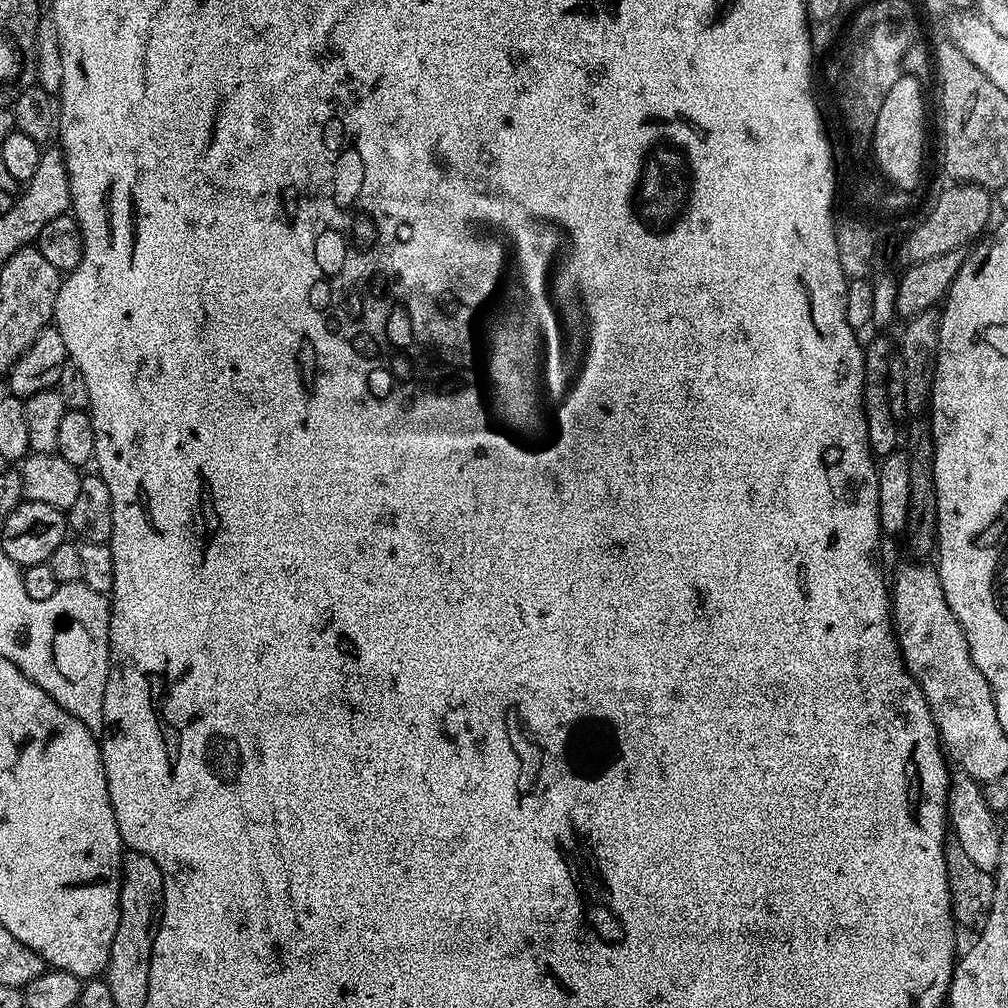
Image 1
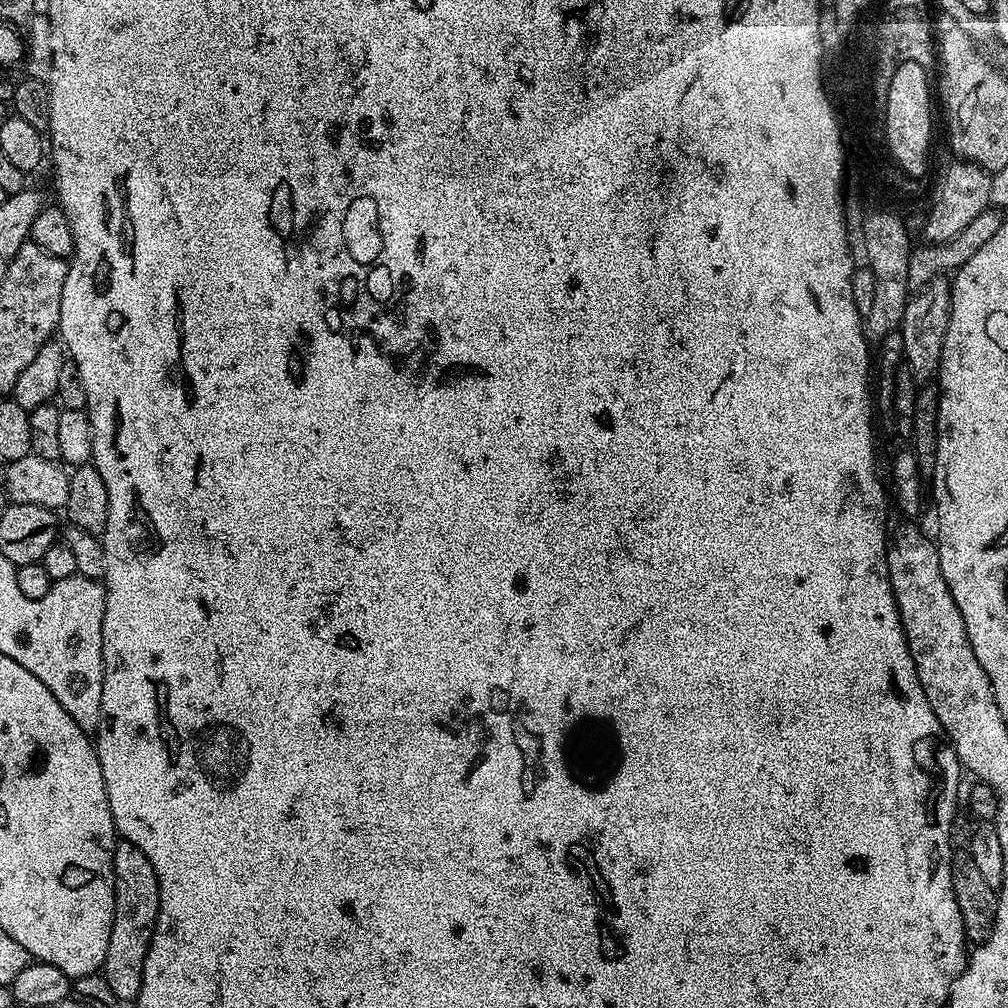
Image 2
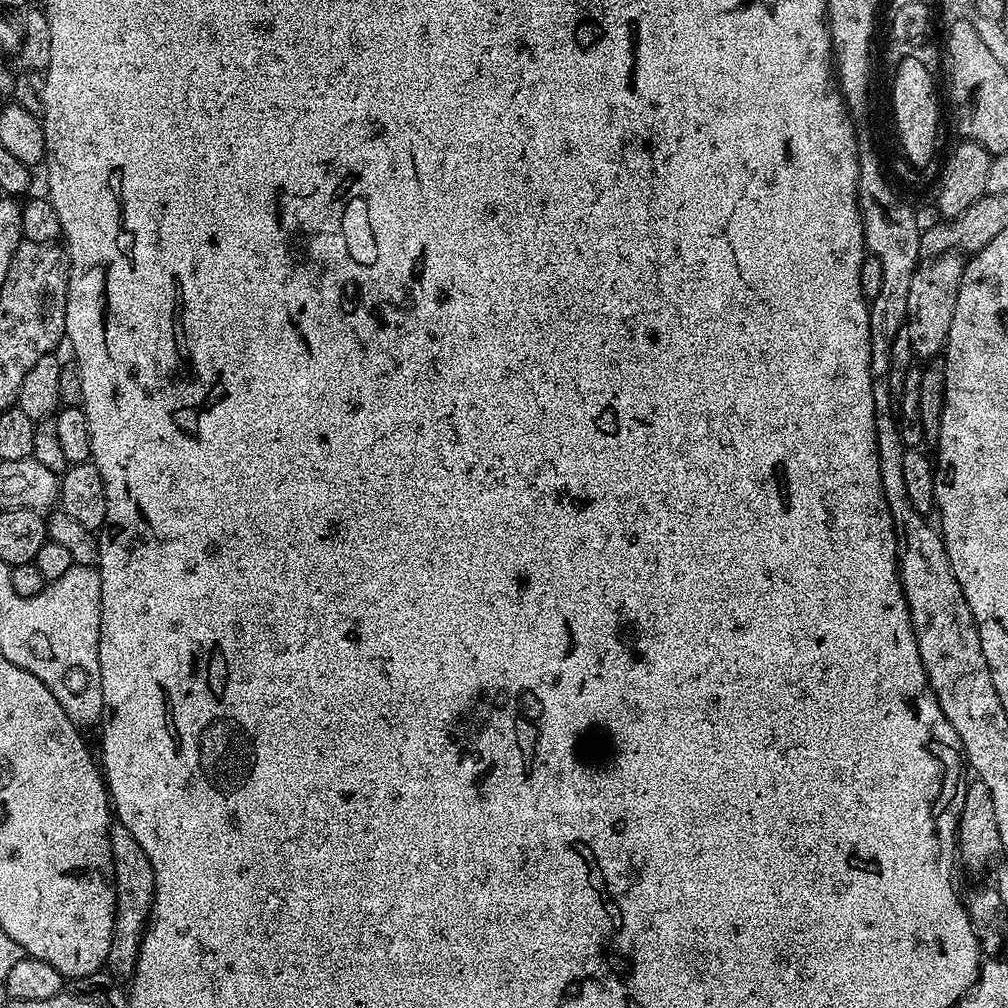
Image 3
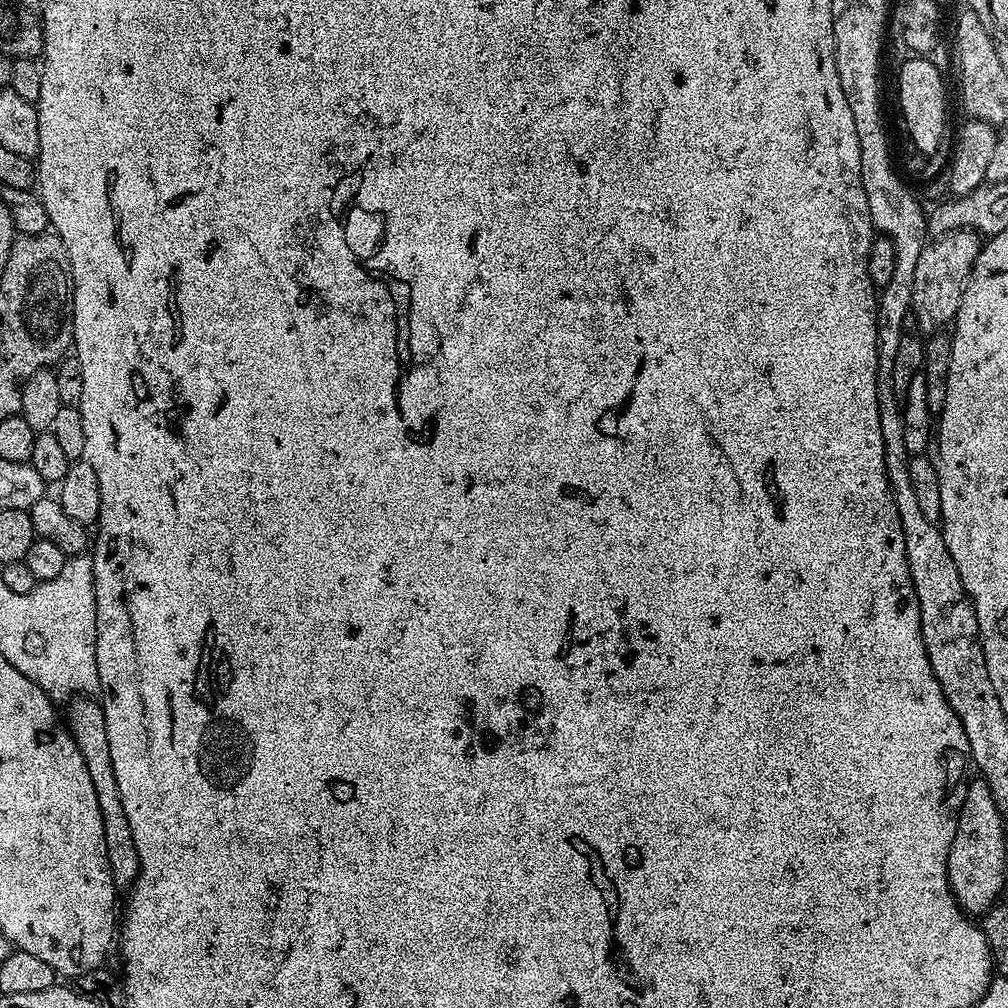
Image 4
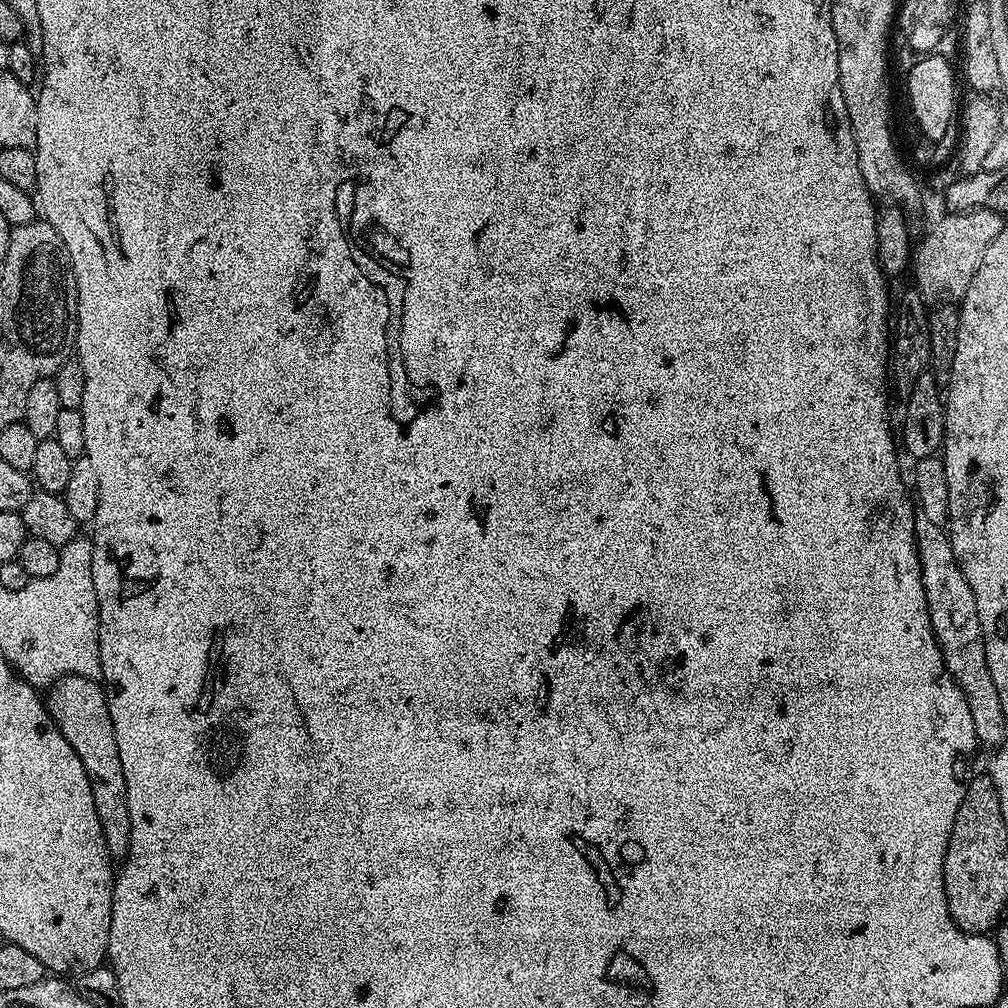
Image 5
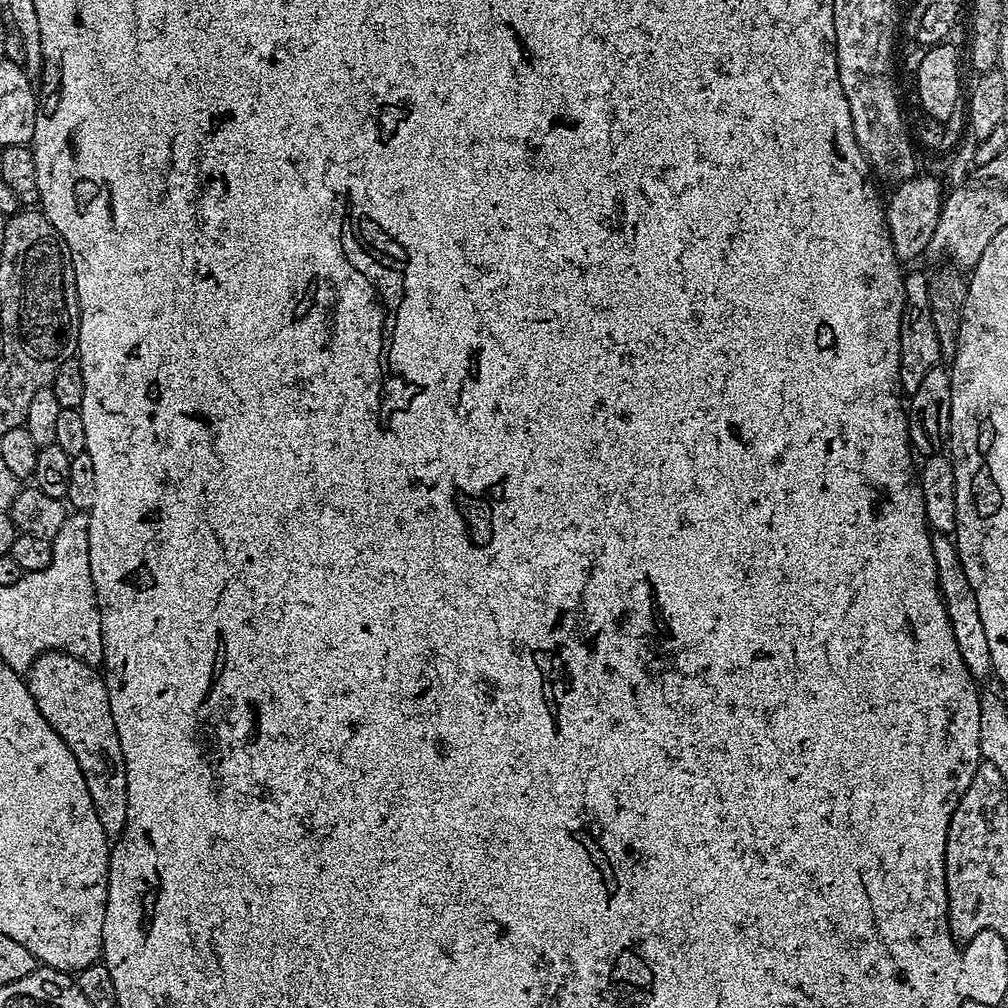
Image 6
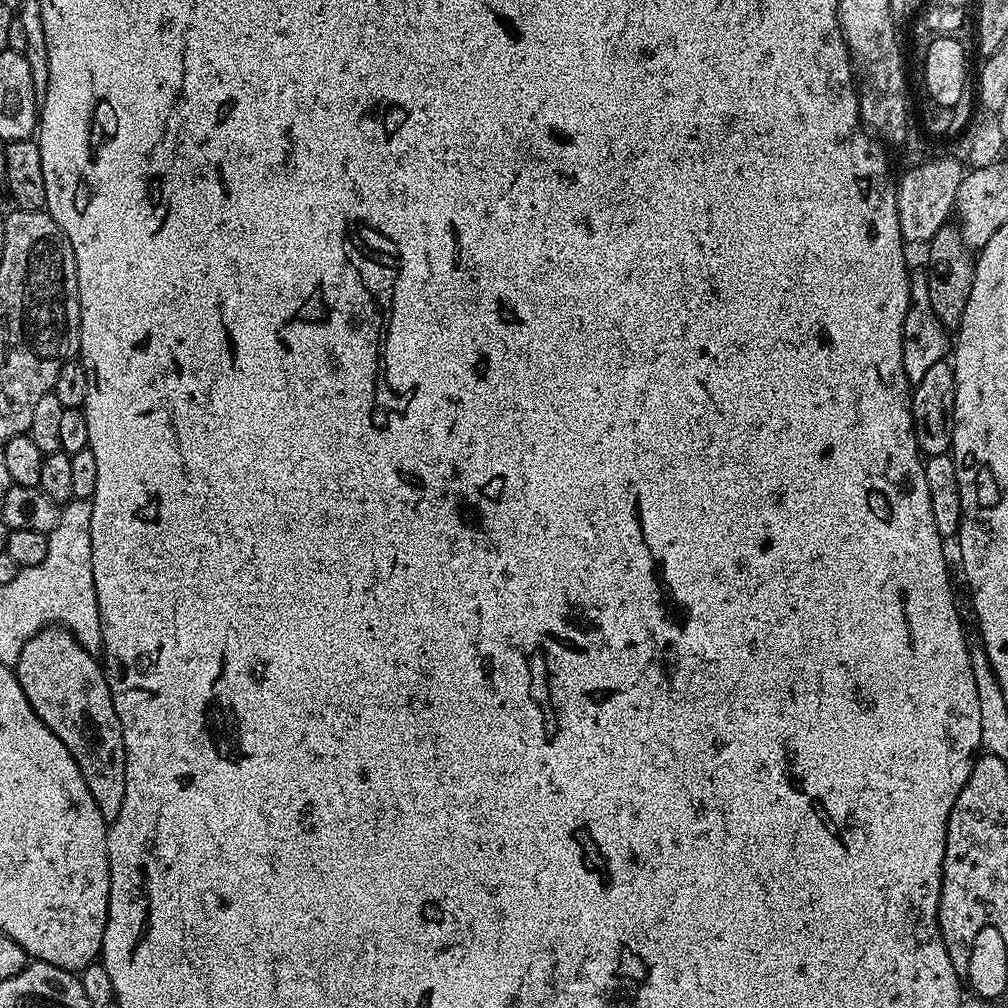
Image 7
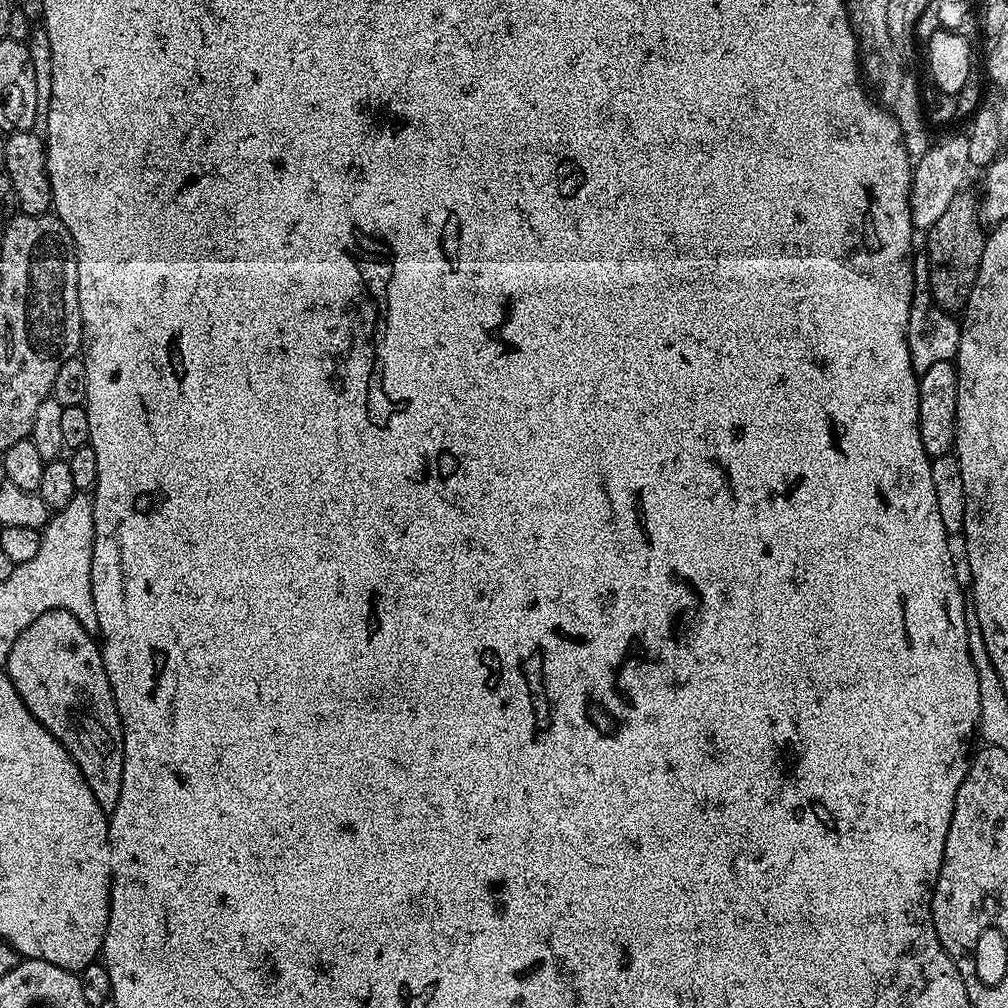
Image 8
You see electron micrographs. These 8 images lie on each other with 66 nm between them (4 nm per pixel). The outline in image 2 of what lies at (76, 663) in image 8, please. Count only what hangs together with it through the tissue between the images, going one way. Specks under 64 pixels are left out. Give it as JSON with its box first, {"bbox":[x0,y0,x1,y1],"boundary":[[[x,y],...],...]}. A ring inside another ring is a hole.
{"bbox":[102,839,160,1002],"boundary":[[[121,839],[112,855],[114,886],[114,922],[110,930],[110,946],[106,946],[106,958],[102,974],[110,982],[110,990],[118,994],[122,1002],[135,1001],[138,990],[142,990],[142,970],[146,954],[150,950],[152,932],[156,929],[156,919],[160,913],[160,883],[150,858],[138,850],[130,841]]]}

